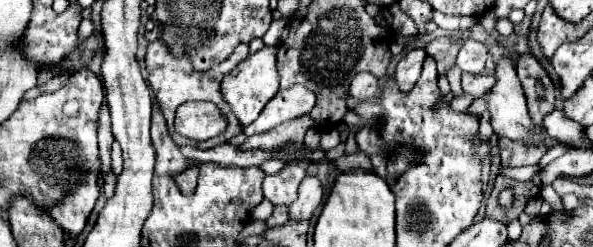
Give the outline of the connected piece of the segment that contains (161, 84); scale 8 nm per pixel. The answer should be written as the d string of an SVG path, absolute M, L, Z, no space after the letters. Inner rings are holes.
M154 40L148 44L148 50L146 50L146 70L148 70L148 86L150 90L154 92L154 96L158 98L160 102L160 108L164 112L164 118L168 122L168 130L170 130L170 136L174 138L174 142L178 146L182 144L188 144L188 146L196 146L196 148L210 148L210 146L218 146L218 144L224 144L228 138L240 134L240 126L238 126L238 120L234 118L234 114L228 116L228 126L226 126L226 132L210 138L210 140L204 140L204 142L198 142L198 140L190 140L190 138L184 138L180 136L176 130L174 130L174 114L176 114L176 108L188 100L204 100L204 102L212 102L220 108L222 114L230 112L228 104L222 100L220 96L220 88L218 84L222 82L222 76L228 74L232 68L238 66L238 62L242 62L244 58L248 56L248 46L246 44L240 44L238 48L234 48L234 52L222 62L222 64L216 64L214 68L210 68L210 72L196 72L194 66L190 64L190 60L186 60L184 56L182 58L176 58L176 56L170 56L170 48L166 48L166 44L162 44L162 40Z

